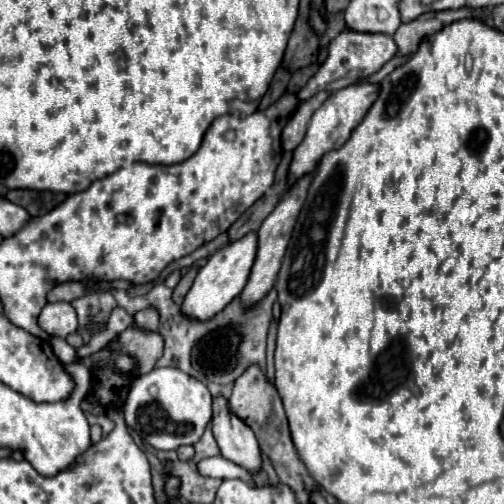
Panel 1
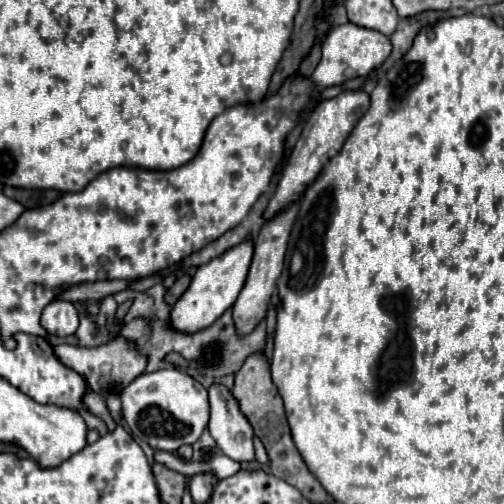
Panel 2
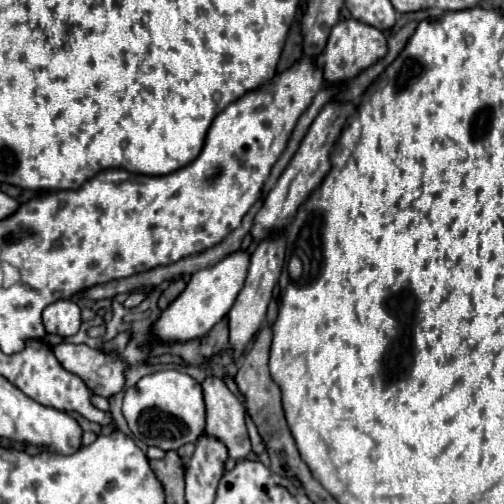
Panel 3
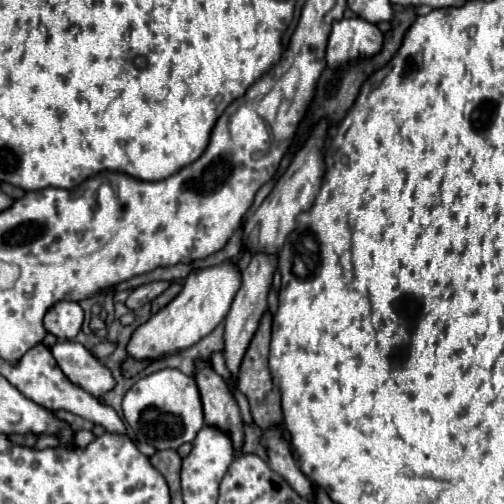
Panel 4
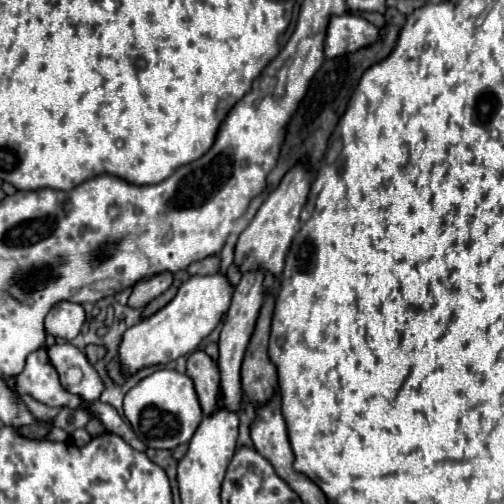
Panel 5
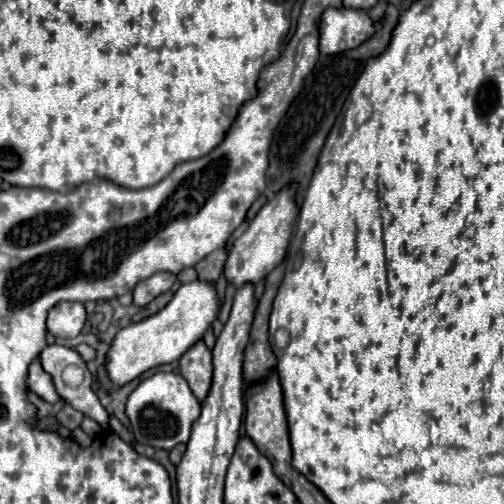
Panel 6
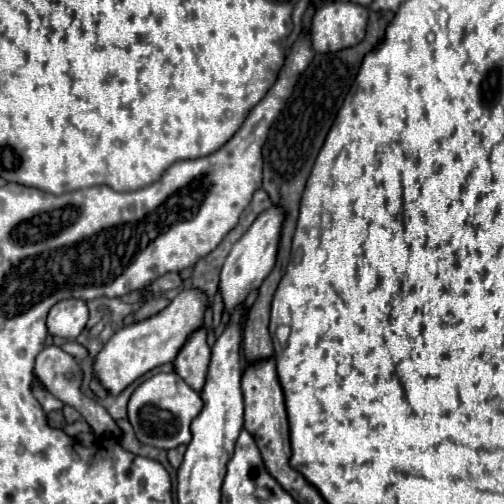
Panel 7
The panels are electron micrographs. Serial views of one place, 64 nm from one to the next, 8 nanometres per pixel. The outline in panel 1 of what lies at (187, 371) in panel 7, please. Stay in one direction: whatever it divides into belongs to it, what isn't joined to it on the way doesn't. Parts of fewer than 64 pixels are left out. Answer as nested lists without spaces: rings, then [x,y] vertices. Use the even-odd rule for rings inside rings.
[[[214,398],[214,436],[226,460],[246,468],[250,474],[262,470],[262,452],[254,432],[228,410],[224,398]]]

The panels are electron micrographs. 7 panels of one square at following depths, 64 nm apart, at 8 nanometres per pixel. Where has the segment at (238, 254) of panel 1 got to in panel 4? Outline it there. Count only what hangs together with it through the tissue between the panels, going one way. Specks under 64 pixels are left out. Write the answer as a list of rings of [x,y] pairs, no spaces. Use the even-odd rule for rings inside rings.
[[[224,262],[220,266],[192,272],[186,278],[182,292],[134,332],[128,344],[128,354],[136,360],[144,360],[144,358],[156,360],[194,346],[224,320],[224,316],[230,310],[232,298],[240,288],[240,280],[242,276],[238,272],[238,266],[232,262]]]

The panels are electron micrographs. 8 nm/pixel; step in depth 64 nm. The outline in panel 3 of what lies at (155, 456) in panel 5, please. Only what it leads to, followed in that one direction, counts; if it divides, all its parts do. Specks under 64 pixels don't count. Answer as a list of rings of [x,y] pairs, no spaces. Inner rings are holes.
[[[166,452],[166,458],[162,460],[150,460],[150,466],[160,480],[162,488],[172,488],[166,490],[168,494],[182,494],[184,490],[184,472],[182,472],[182,460],[176,452]]]

